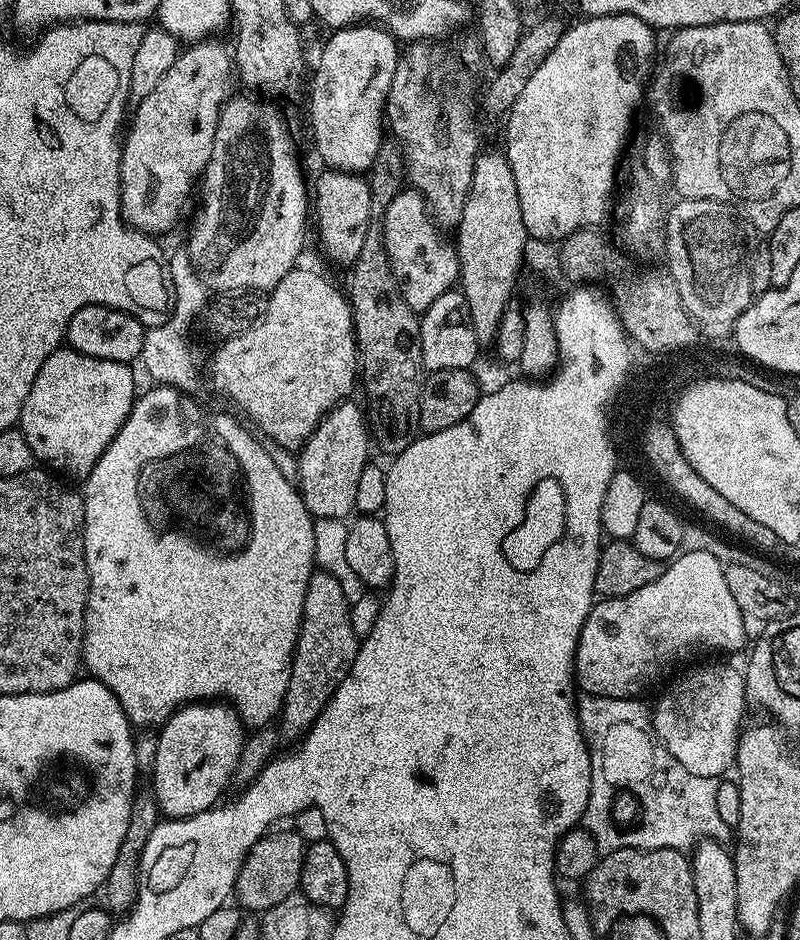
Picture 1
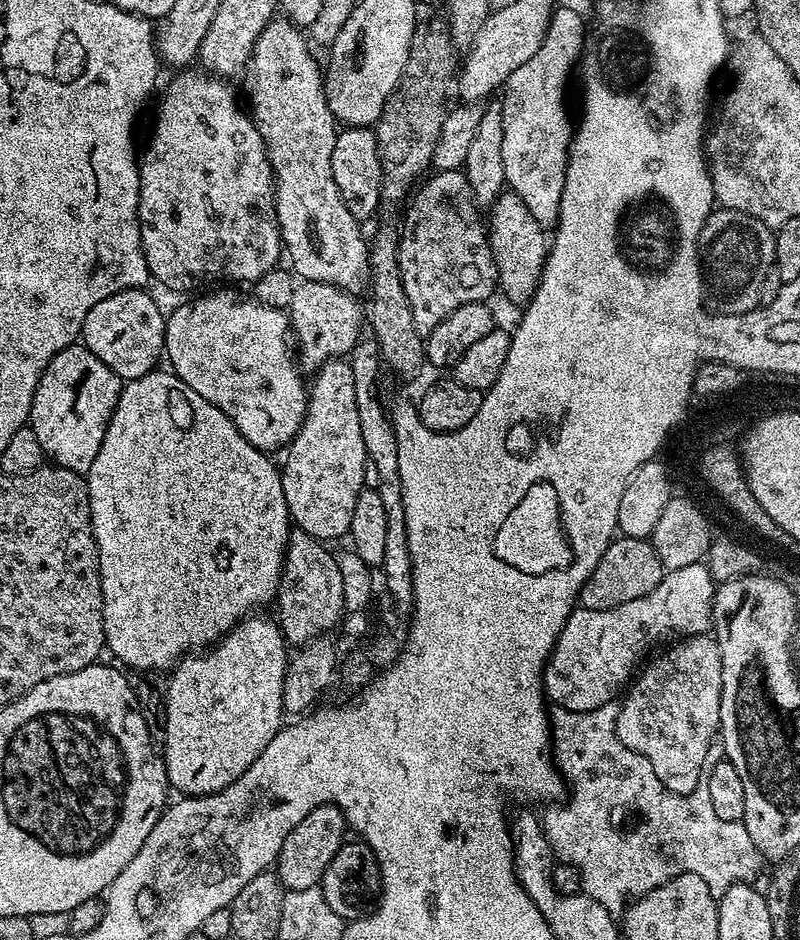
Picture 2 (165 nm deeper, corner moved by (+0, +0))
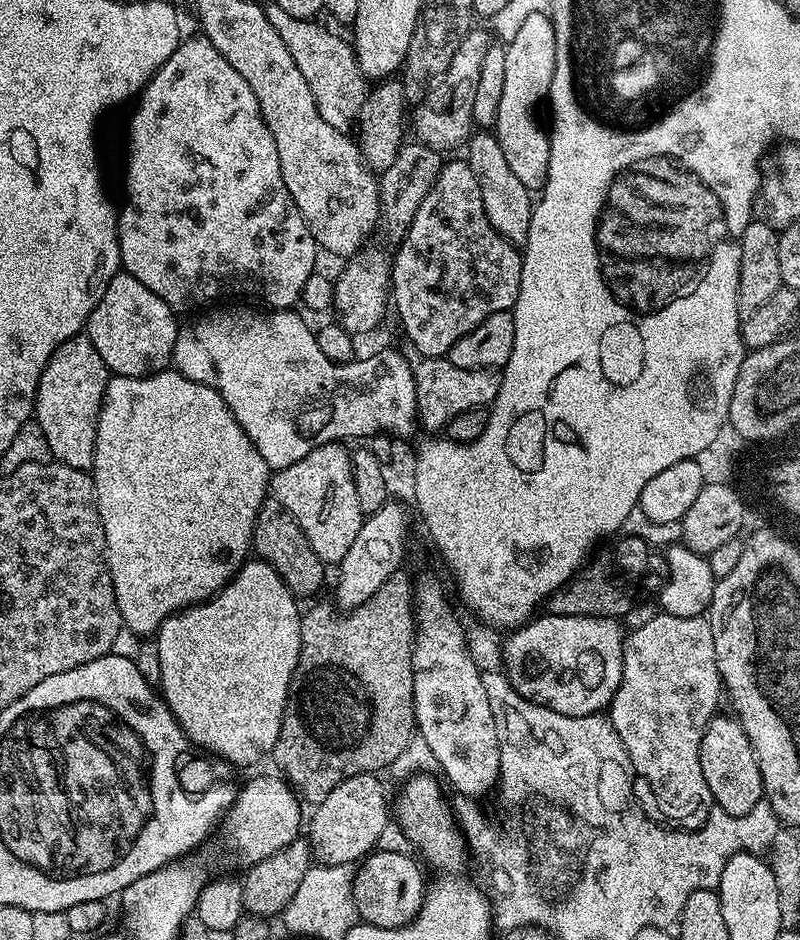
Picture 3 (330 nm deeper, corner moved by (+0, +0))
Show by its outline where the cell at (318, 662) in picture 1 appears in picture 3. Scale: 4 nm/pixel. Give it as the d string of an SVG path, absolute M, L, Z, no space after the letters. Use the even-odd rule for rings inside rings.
M265 500L258 510L250 548L259 559L272 565L272 569L280 575L282 582L286 582L293 596L312 596L323 586L326 565L320 561L318 554L314 554L310 542L306 542L306 534L302 534L296 519L277 500Z

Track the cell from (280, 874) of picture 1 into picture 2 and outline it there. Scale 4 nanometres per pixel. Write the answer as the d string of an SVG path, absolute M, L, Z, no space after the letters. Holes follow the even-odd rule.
M317 804L299 819L291 825L292 833L289 836L287 833L281 839L280 855L274 865L274 871L280 877L280 885L289 892L310 890L319 885L322 874L326 874L326 866L330 866L330 858L338 854L346 833L344 816L334 804Z

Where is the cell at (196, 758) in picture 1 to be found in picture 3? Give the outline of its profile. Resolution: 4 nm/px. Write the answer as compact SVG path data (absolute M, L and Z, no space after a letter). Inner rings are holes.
M249 558L223 590L201 604L174 613L154 633L158 662L162 662L159 691L172 717L197 749L233 766L256 764L271 753L282 730L288 687L300 657L302 608L296 604L297 597L272 565Z

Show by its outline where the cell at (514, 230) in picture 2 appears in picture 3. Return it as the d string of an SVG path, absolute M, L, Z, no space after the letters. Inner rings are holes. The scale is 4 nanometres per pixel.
M476 130L467 141L466 159L470 170L474 170L474 178L478 178L478 186L482 190L482 206L486 210L486 218L490 218L490 226L502 234L511 244L523 246L530 234L532 209L534 207L533 193L514 175L506 162L506 154L502 154L502 146L498 138L488 130Z

